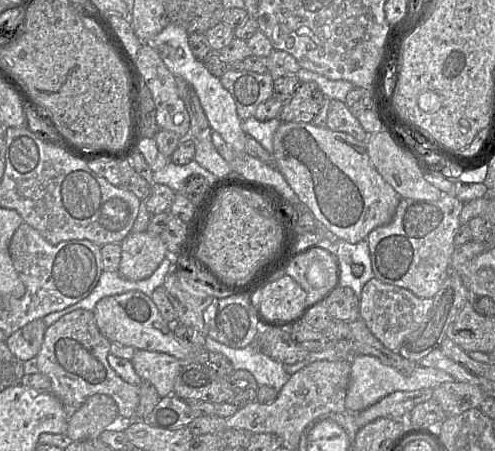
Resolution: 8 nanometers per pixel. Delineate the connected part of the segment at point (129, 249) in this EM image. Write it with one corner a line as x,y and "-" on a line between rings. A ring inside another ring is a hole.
147,231
130,232
122,240
118,273
124,279
140,281
150,277
168,256
166,245
159,235

